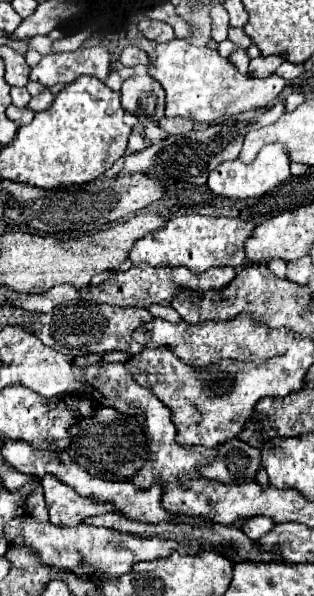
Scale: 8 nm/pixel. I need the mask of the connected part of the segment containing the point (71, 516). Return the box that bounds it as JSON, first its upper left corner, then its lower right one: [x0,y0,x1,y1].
[40,474,112,526]

